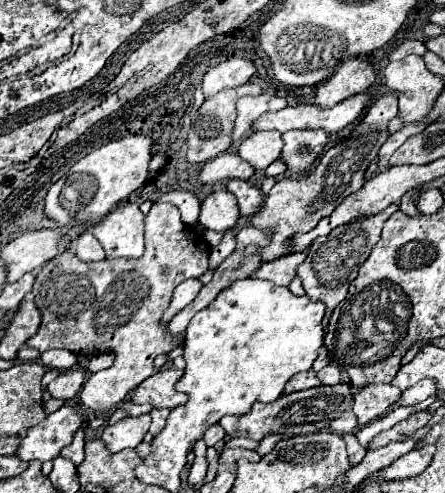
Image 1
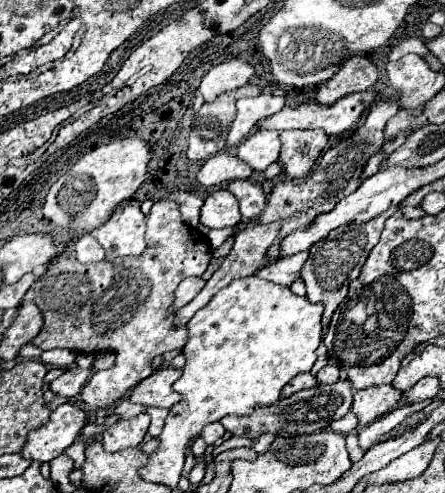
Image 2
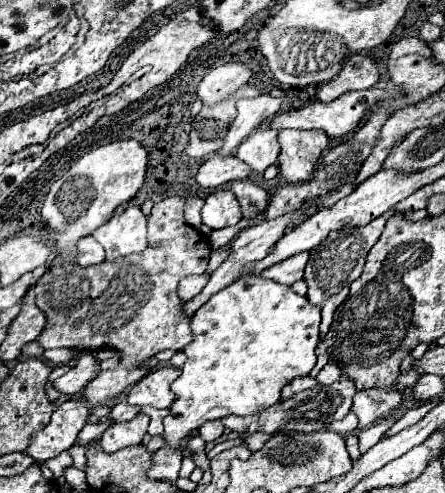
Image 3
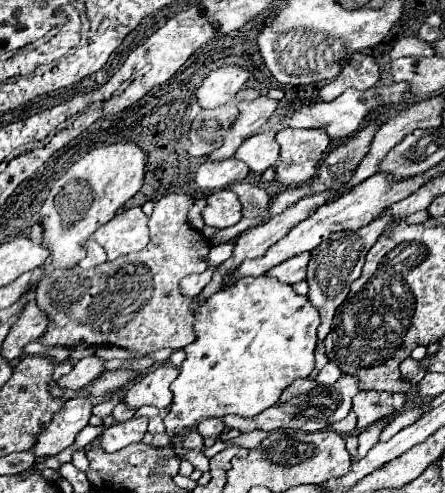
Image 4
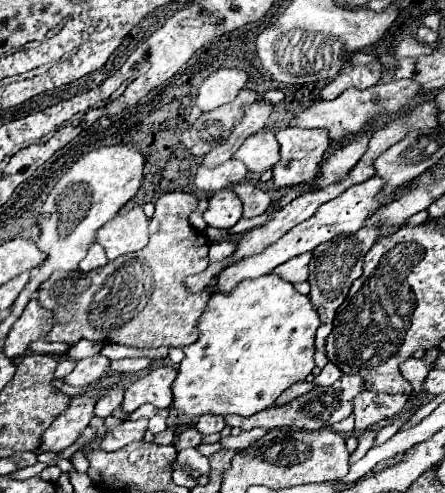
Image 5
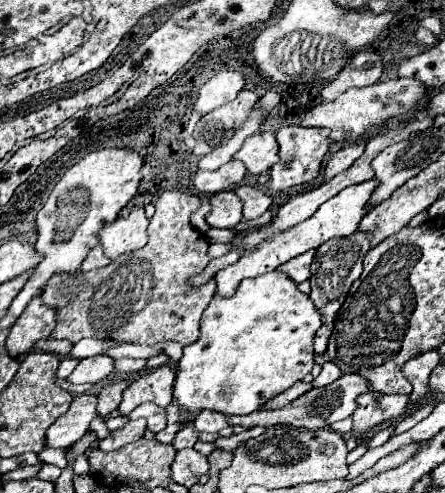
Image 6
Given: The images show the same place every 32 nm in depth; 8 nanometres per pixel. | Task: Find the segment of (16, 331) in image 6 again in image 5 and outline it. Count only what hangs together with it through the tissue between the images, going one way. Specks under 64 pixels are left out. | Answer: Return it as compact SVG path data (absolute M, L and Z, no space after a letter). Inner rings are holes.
M32 298L28 306L24 308L22 316L14 322L12 330L8 332L4 354L8 358L18 358L24 356L28 346L40 338L44 338L54 326L52 312L42 308L38 298Z

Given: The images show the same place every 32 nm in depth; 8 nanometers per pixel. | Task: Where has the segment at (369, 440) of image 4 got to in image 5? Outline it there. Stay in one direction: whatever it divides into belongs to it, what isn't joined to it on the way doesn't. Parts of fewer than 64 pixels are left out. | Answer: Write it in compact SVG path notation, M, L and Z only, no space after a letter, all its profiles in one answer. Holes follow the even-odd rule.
M372 428L372 430L368 430L368 432L364 432L362 436L358 437L358 447L349 457L350 464L360 460L360 458L362 458L362 456L372 448L374 436L376 436L376 428Z

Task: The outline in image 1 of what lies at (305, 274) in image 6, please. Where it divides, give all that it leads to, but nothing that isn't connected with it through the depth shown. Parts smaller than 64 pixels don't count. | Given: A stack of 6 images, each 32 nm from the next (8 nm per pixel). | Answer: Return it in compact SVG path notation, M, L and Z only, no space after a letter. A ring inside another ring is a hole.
M296 252L296 254L288 254L272 262L264 262L252 276L270 280L278 286L288 286L292 278L296 276L296 270L304 262L304 258L306 258L306 252Z

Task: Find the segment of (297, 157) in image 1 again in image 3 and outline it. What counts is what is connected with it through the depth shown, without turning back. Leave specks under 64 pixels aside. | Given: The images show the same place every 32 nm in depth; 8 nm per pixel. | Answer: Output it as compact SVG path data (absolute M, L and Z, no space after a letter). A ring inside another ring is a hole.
M280 130L278 142L282 146L276 162L276 166L280 168L278 178L288 184L298 184L314 174L314 166L318 164L324 148L328 146L328 134L324 130Z

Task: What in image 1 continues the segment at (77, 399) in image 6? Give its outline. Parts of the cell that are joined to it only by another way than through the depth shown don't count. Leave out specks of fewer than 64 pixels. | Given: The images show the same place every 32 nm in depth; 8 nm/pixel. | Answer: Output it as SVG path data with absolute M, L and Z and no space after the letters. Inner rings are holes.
M64 404L56 412L48 414L42 424L32 428L24 442L18 448L18 456L22 460L40 460L48 462L54 460L62 448L66 448L74 434L84 426L84 416L78 406Z

